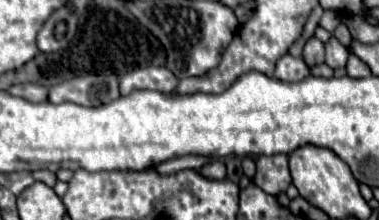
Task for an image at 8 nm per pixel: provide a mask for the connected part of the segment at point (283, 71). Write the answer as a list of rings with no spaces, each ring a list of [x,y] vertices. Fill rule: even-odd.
[[[285,54],[275,68],[275,78],[281,78],[283,82],[301,82],[301,78],[309,76],[309,66],[305,66],[303,58],[293,58],[291,54]]]

